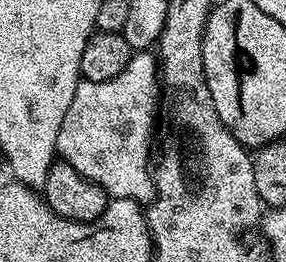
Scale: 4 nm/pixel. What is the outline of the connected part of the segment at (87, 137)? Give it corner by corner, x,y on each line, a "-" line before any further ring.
138,51
127,61
127,69
119,73
119,77
111,77
111,81
87,81
82,79
75,89
75,97
71,97
71,106
63,117
63,125
59,125
59,137
57,138
57,154
60,162
75,165
83,177
95,181
105,192
114,199
136,199
138,203
145,205
152,200
155,194
153,186
153,171
151,170
151,156
155,151
155,135
153,139
153,109
159,103
159,59
156,54
149,51

